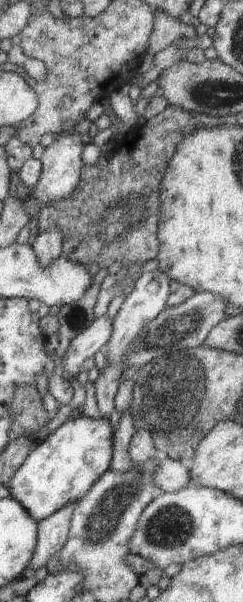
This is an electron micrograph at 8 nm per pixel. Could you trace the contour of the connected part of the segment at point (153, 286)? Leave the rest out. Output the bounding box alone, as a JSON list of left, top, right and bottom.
[93,268,170,420]

